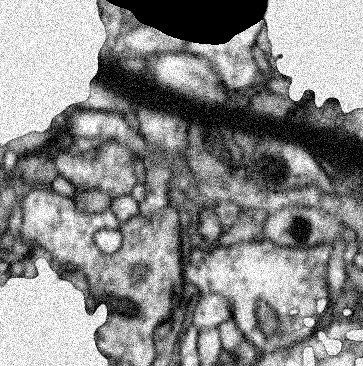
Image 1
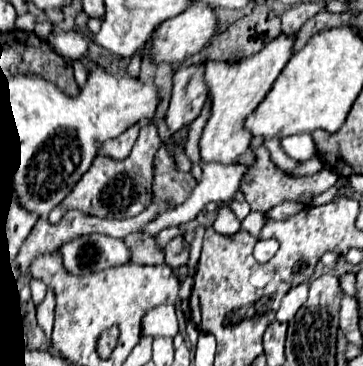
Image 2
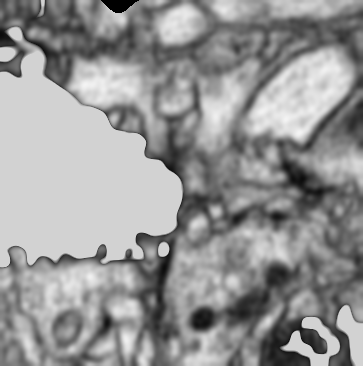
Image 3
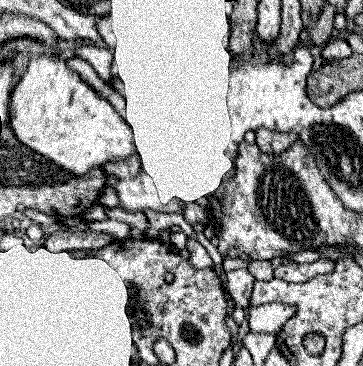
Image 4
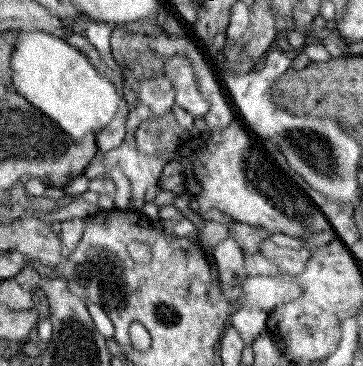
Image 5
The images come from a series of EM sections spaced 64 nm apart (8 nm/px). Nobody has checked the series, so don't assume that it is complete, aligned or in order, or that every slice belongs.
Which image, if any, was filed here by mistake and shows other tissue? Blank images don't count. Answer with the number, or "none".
none

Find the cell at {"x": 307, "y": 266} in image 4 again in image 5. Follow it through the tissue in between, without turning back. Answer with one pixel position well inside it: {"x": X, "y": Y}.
{"x": 291, "y": 263}

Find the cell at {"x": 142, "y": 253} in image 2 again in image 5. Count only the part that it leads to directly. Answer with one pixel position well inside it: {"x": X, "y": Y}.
{"x": 245, "y": 235}

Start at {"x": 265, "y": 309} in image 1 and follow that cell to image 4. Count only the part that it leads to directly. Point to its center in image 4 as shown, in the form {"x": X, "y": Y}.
{"x": 314, "y": 343}

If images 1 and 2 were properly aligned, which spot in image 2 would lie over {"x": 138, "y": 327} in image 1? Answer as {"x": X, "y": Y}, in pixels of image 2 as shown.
{"x": 228, "y": 334}

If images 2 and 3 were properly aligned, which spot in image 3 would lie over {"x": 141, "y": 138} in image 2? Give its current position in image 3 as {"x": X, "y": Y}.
{"x": 125, "y": 122}

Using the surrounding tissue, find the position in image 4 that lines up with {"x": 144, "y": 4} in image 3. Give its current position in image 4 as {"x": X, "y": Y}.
{"x": 242, "y": 11}

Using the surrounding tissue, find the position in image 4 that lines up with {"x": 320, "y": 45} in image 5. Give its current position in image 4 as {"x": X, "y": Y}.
{"x": 343, "y": 43}

